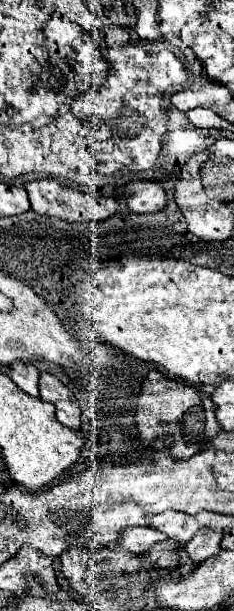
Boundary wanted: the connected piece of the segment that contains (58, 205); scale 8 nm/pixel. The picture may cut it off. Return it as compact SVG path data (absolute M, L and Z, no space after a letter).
M41 179L41 181L29 181L25 183L25 189L29 193L31 209L39 215L47 217L59 217L65 221L103 221L111 217L119 209L119 201L115 197L101 197L101 195L89 195L81 193L77 189L69 189L59 185L55 179Z

